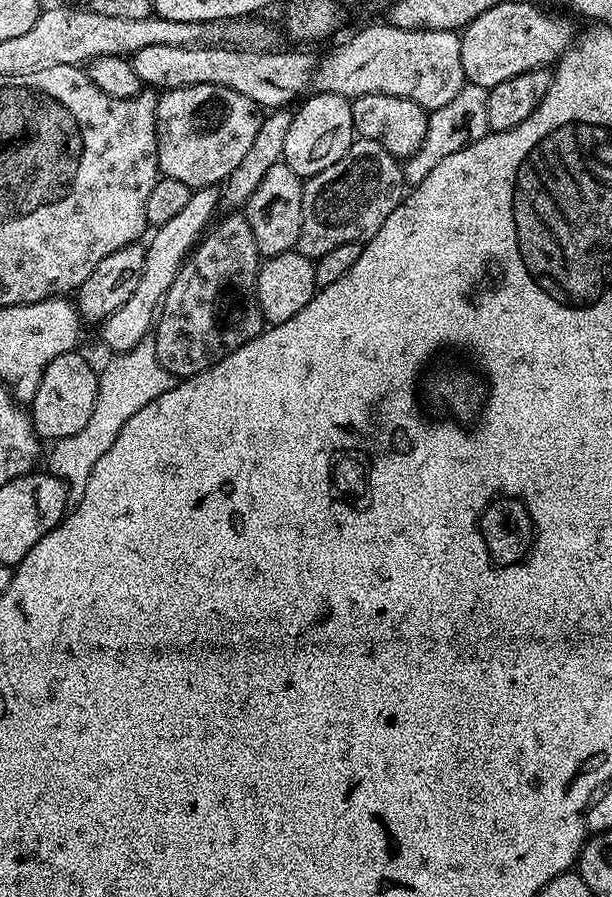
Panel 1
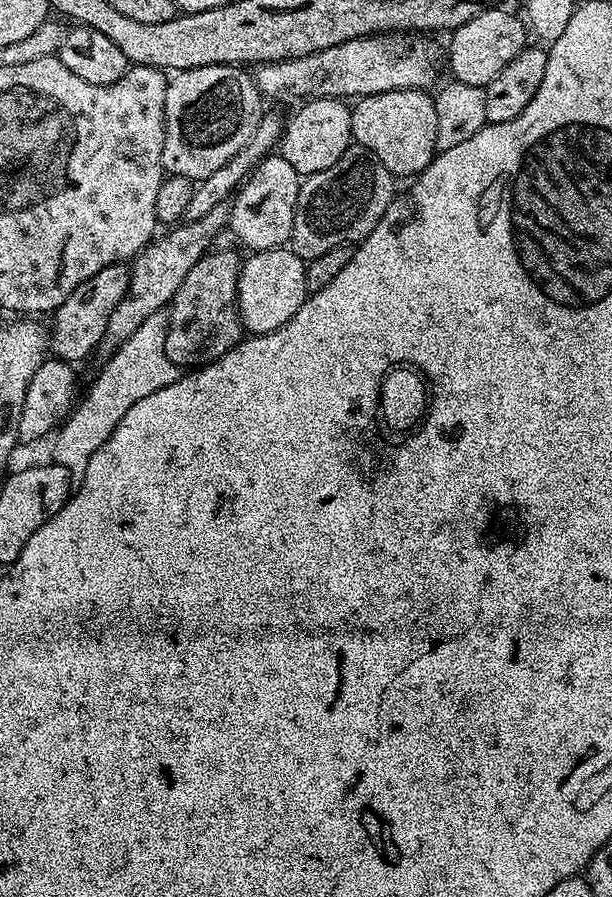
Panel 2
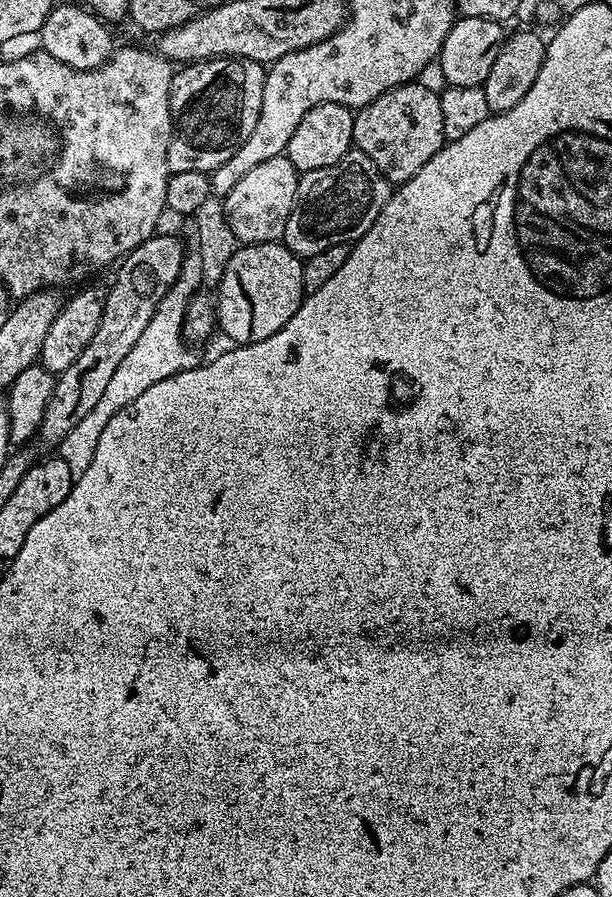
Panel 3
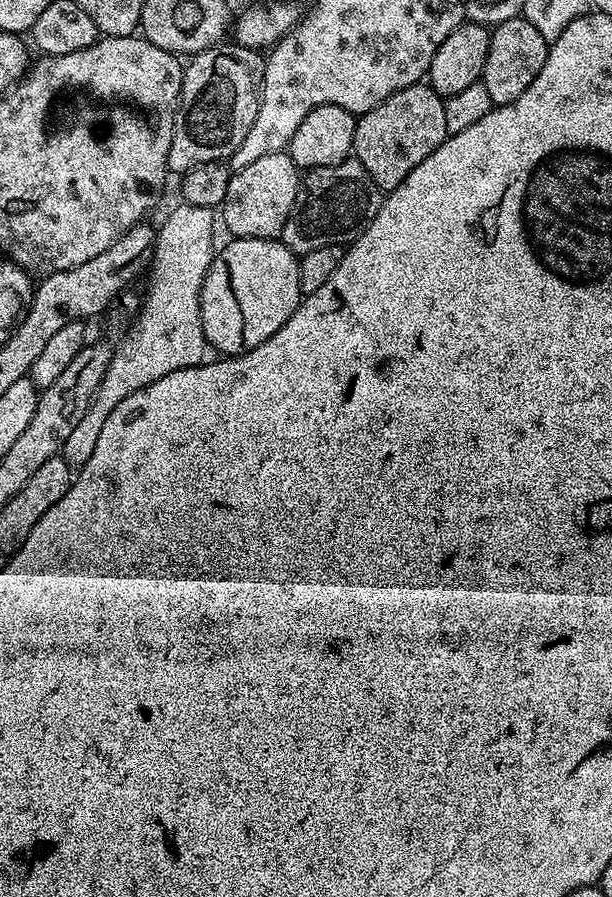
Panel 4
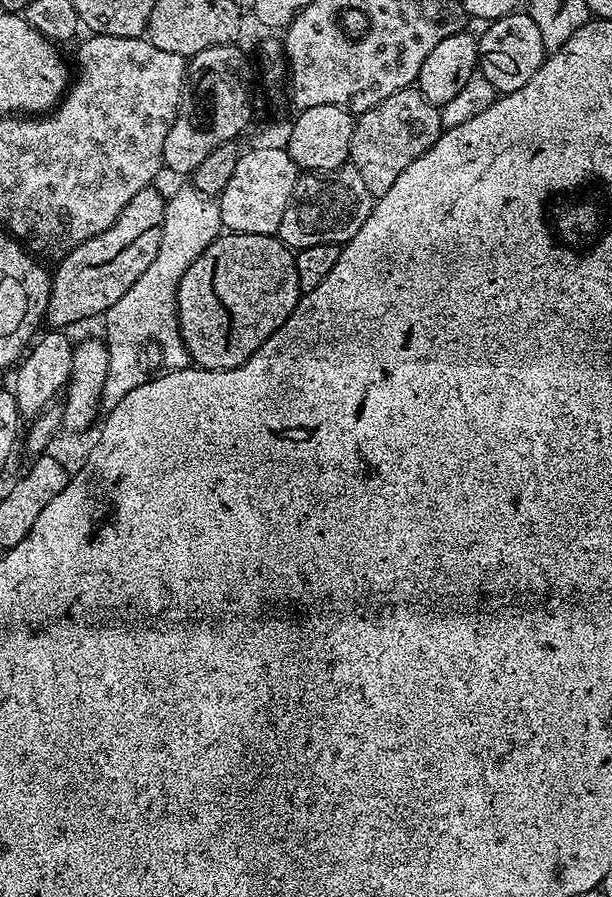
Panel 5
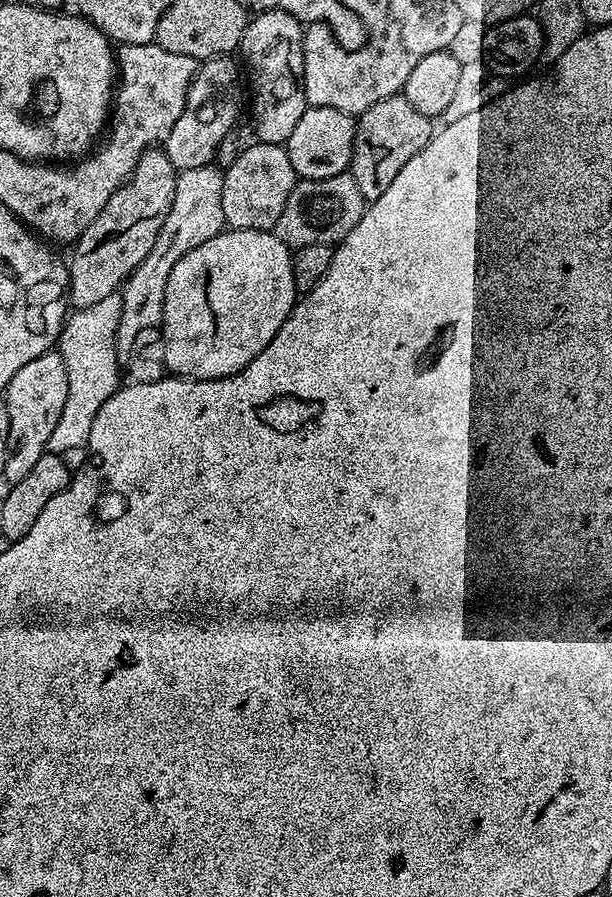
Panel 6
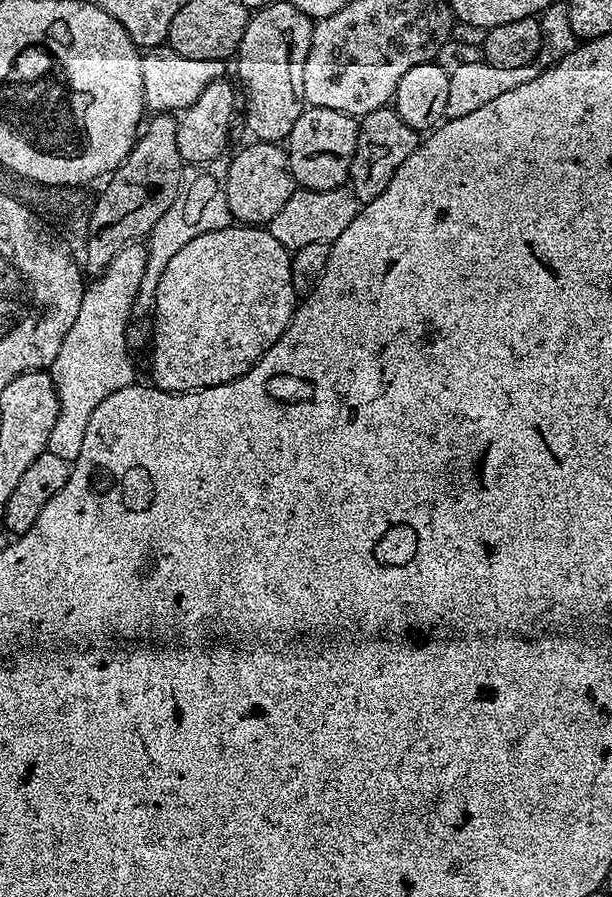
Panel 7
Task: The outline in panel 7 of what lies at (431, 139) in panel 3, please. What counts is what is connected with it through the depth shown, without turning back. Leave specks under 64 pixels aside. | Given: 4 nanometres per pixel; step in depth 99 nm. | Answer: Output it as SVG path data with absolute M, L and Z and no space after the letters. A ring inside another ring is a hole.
M385 106L378 110L370 110L370 114L359 117L354 158L348 171L350 187L357 200L367 202L378 198L378 194L382 194L382 190L390 186L394 174L398 174L398 166L402 166L402 162L406 162L406 158L414 154L421 139L421 133L402 122L395 107Z

